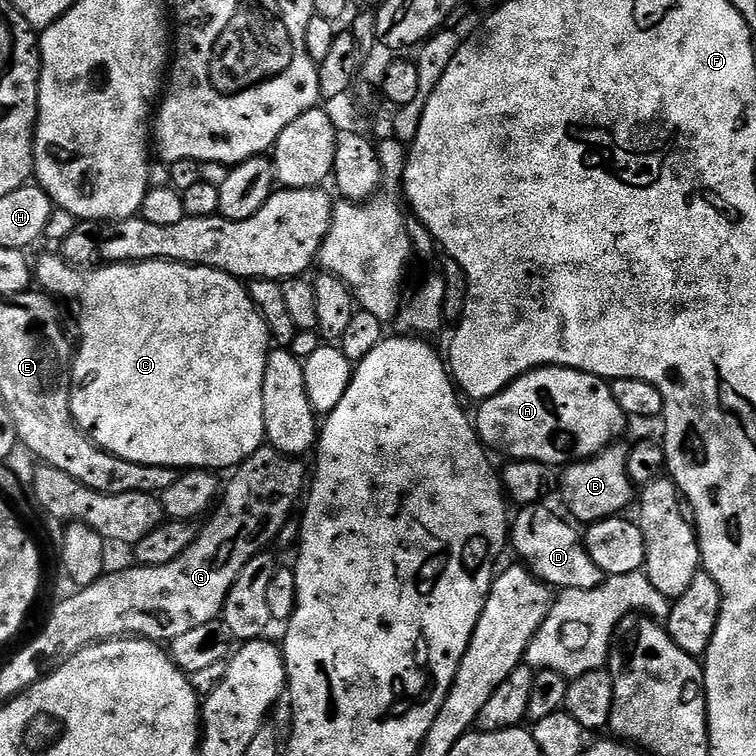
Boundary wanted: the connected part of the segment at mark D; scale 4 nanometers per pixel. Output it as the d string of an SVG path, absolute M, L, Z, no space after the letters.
M544 504L523 505L510 524L510 544L537 577L544 583L563 590L596 589L607 579L605 573L590 558L583 539L567 519L562 520Z

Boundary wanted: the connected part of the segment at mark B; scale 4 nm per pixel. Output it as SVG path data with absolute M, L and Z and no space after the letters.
M617 442L603 448L597 456L591 456L589 460L578 460L567 465L559 473L558 496L564 499L569 512L567 515L573 521L581 520L581 525L587 526L627 513L626 510L631 504L633 507L634 485L628 473L628 450L627 443Z

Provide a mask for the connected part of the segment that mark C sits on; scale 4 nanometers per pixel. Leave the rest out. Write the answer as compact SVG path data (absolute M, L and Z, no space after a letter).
M56 254L35 261L34 280L41 289L47 290L53 297L65 296L80 307L80 344L78 340L78 347L75 349L74 359L70 365L72 374L70 410L76 425L105 452L126 462L146 466L162 466L177 470L194 468L232 470L243 464L246 458L250 458L250 454L265 447L262 378L266 374L270 337L266 322L248 296L247 287L237 277L219 272L216 268L203 268L197 264L179 264L173 260L137 260L135 264L77 266L69 264L63 255Z

